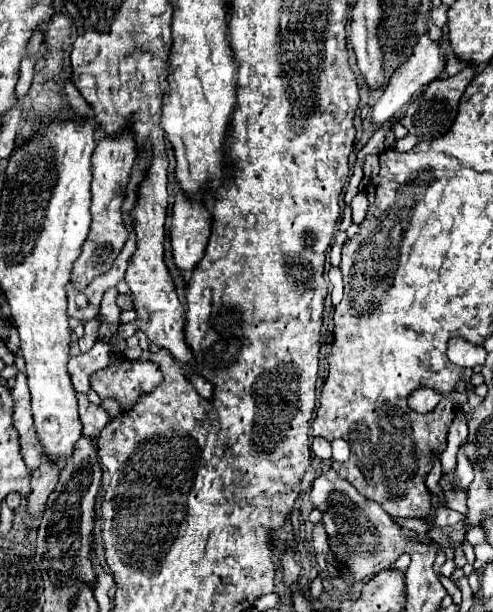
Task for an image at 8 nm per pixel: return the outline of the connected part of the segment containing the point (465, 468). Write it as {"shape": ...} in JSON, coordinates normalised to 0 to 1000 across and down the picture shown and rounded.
{"shape":[[[929,737],[929,779],[933,779],[937,796],[949,796],[953,786],[961,783],[961,773],[957,773],[953,753],[945,750],[945,743],[937,743],[937,737]]]}

